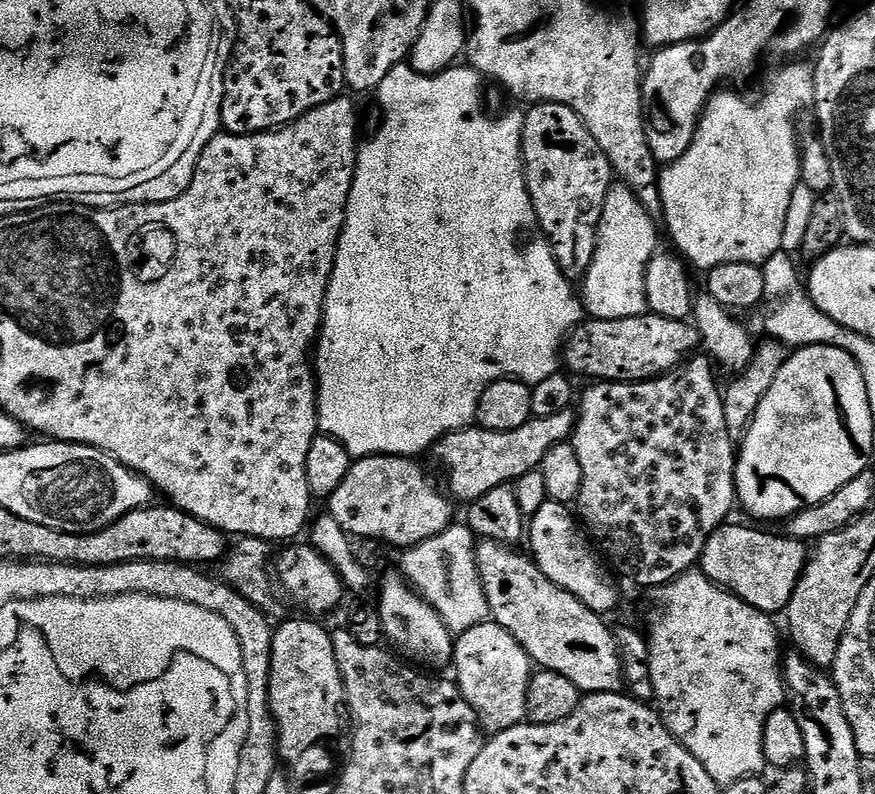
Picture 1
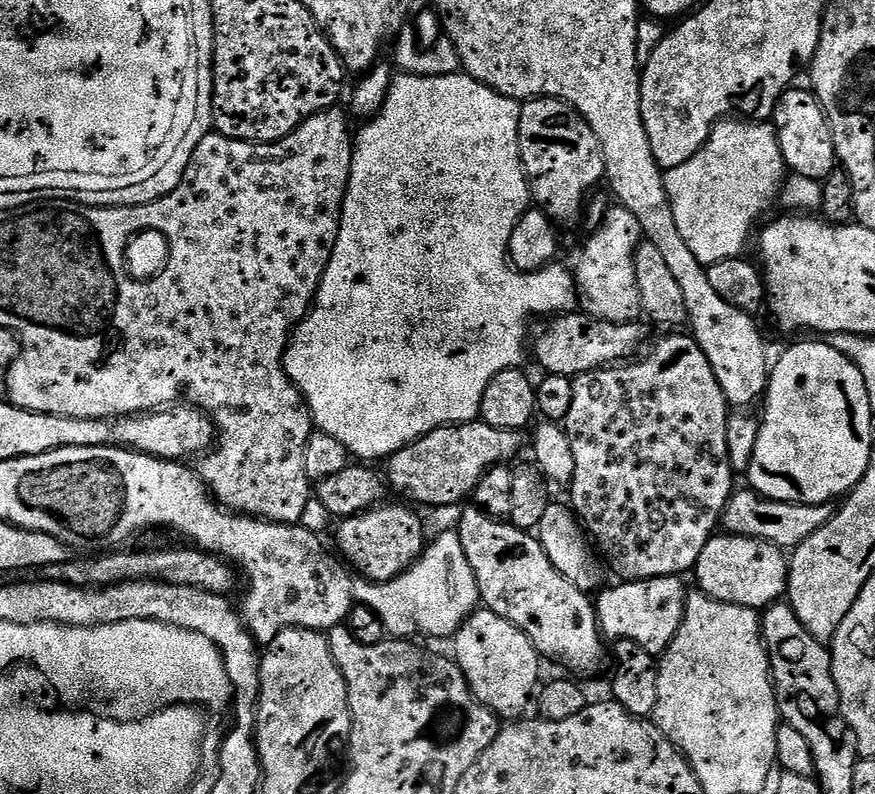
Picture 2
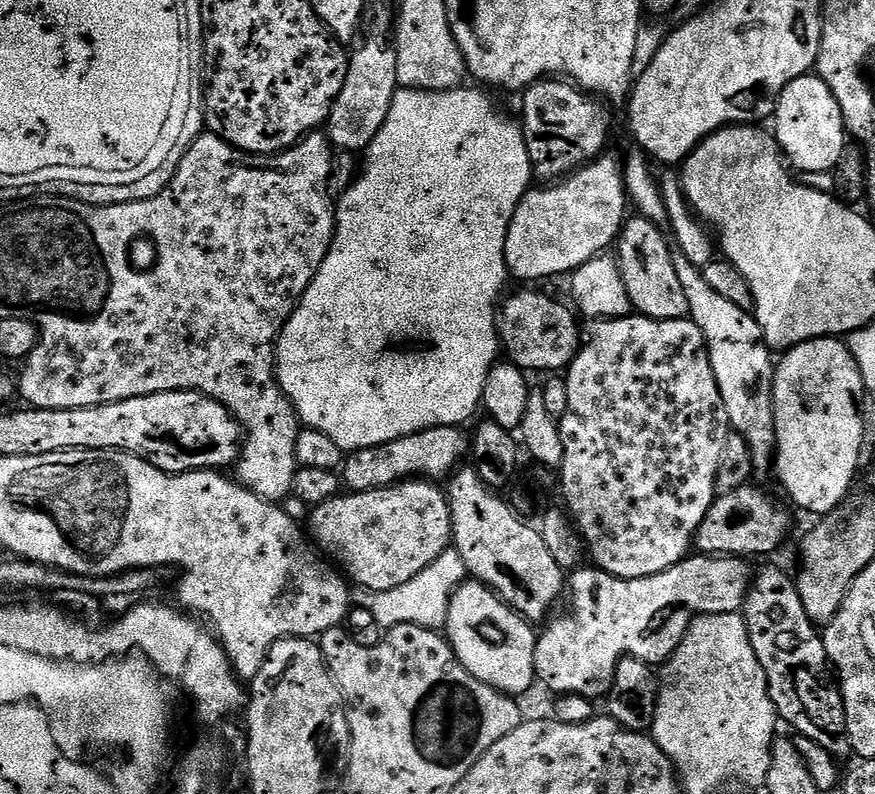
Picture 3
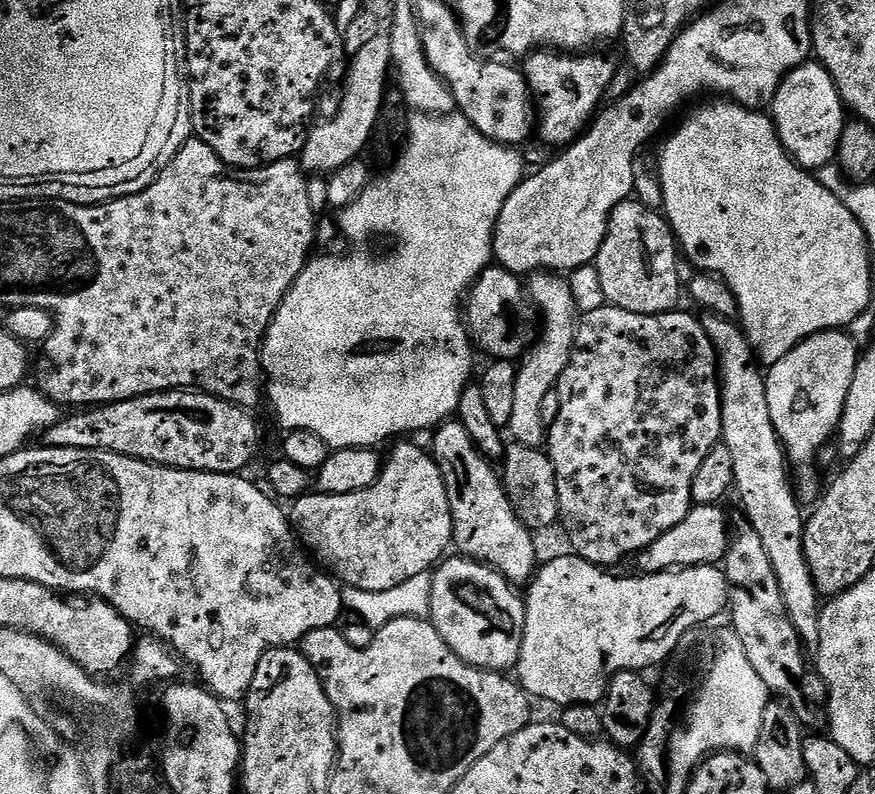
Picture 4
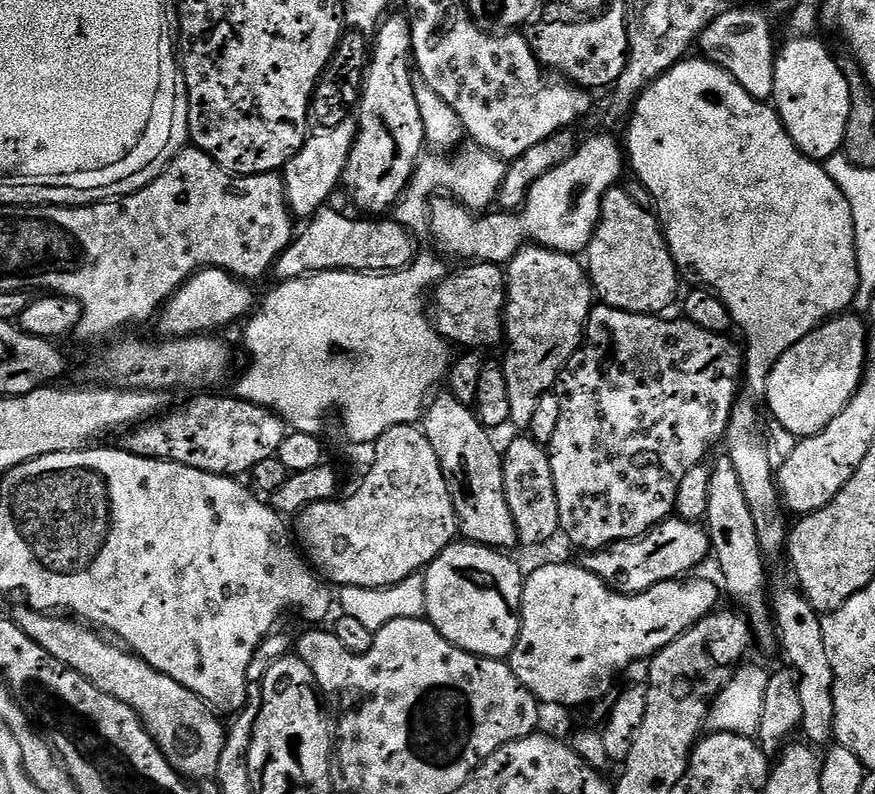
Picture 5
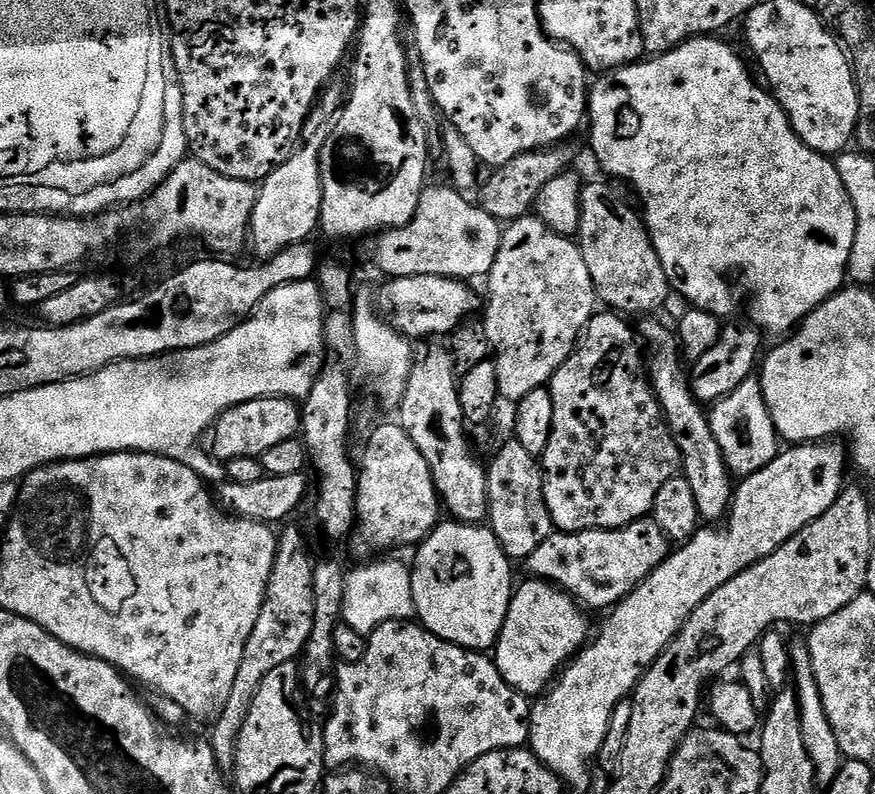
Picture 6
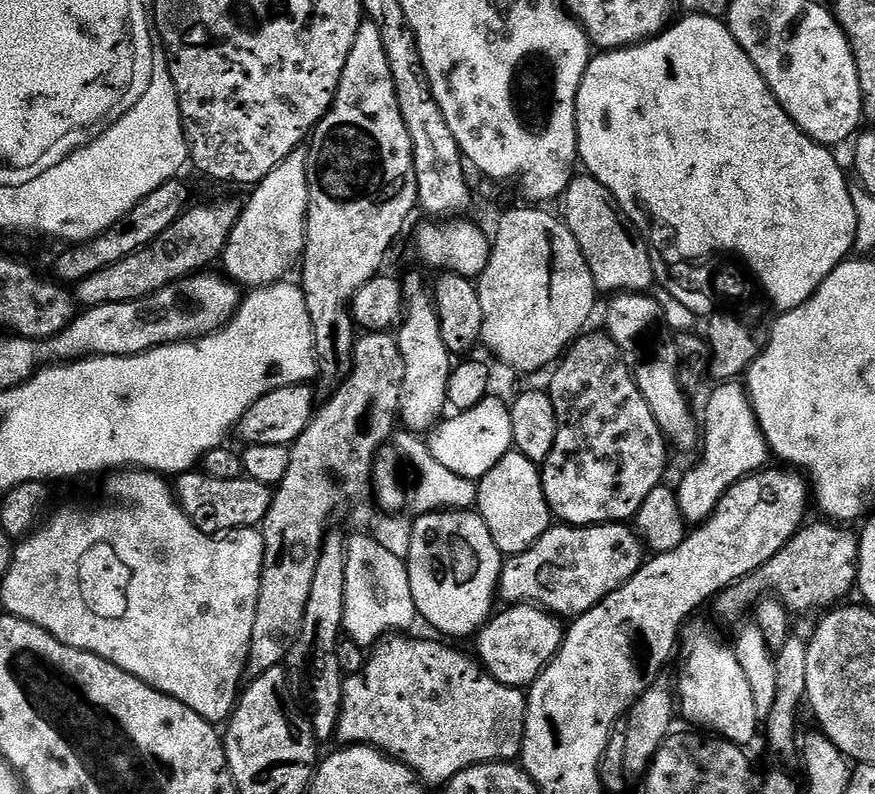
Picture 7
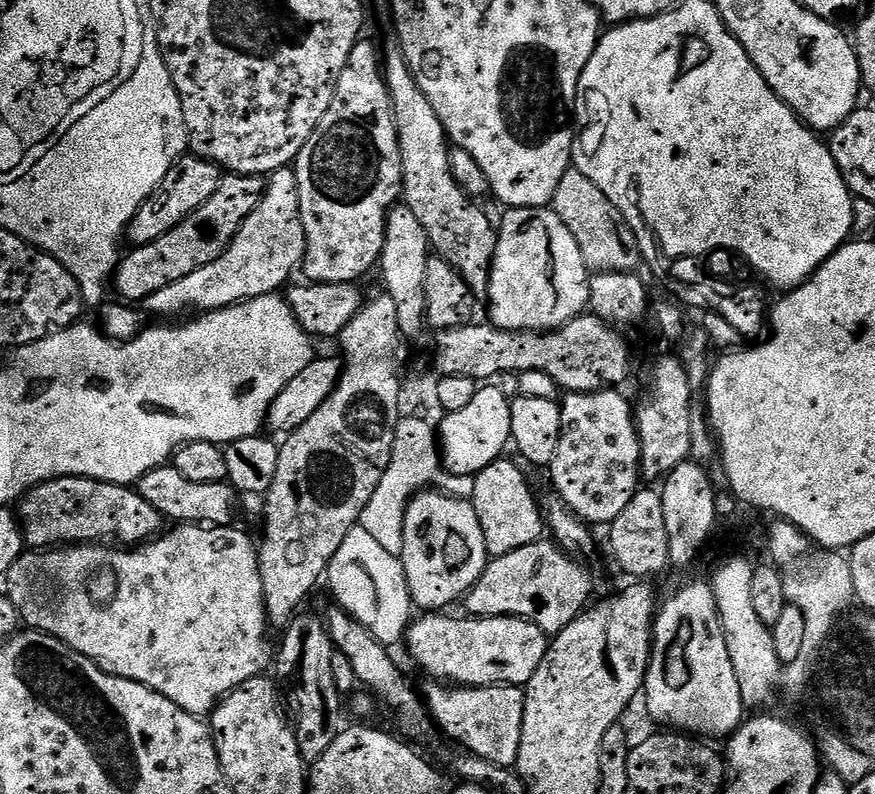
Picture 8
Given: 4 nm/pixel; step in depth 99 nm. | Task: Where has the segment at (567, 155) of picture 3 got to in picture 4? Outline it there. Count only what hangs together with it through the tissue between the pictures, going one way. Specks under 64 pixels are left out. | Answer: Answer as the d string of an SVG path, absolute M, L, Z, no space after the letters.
M537 50L523 61L522 71L528 77L528 88L538 109L538 136L553 144L556 150L567 148L584 135L598 109L605 103L604 95L616 76L616 64L610 57L592 55L596 54Z

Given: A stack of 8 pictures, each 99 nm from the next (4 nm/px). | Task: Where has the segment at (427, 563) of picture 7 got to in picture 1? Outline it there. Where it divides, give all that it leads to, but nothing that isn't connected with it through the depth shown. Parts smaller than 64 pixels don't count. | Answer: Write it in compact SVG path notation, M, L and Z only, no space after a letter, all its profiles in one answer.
M485 622L459 633L454 640L454 683L470 702L476 722L485 733L505 732L525 723L528 714L528 684L534 665L526 650L495 622Z

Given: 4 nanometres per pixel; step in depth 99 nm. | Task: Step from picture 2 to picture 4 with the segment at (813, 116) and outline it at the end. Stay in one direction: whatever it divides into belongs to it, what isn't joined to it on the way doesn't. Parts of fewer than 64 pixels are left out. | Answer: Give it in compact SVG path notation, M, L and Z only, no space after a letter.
M819 62L800 64L785 76L770 105L770 115L784 149L801 168L815 170L833 163L846 123L844 100L834 86L834 78Z

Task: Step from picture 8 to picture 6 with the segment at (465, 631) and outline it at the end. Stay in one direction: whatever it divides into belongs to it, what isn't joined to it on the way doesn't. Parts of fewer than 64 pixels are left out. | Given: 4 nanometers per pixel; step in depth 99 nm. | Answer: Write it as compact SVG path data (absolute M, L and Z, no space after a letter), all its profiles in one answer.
M528 578L521 588L519 585L513 591L508 617L496 640L494 659L502 678L525 696L539 697L589 643L588 620L584 615L585 609L555 584Z

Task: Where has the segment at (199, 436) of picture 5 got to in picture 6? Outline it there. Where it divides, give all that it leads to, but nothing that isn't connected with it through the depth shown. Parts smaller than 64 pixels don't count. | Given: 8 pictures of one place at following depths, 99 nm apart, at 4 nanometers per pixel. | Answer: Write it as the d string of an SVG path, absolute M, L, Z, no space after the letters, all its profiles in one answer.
M267 396L234 406L223 412L211 429L211 455L221 462L234 458L259 458L266 454L266 450L287 440L295 440L301 435L301 415L301 405L288 396Z

